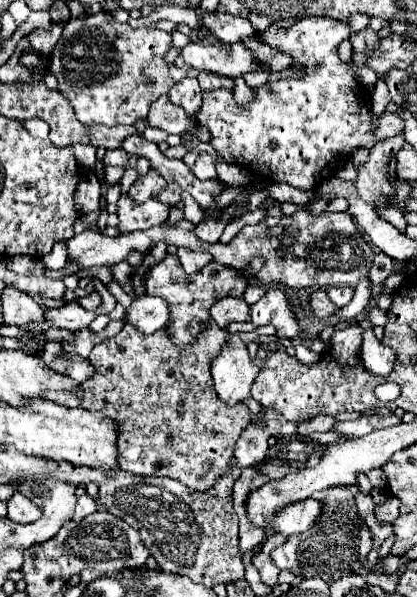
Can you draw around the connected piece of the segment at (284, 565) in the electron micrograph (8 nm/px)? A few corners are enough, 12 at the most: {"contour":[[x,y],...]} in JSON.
{"contour":[[287,537],[287,543],[271,551],[273,563],[281,571],[305,579],[299,561],[299,539]]}

